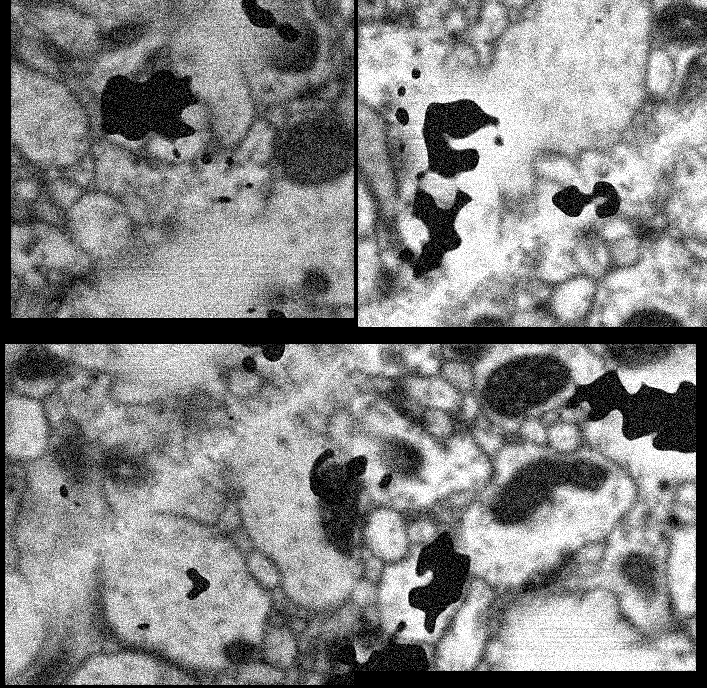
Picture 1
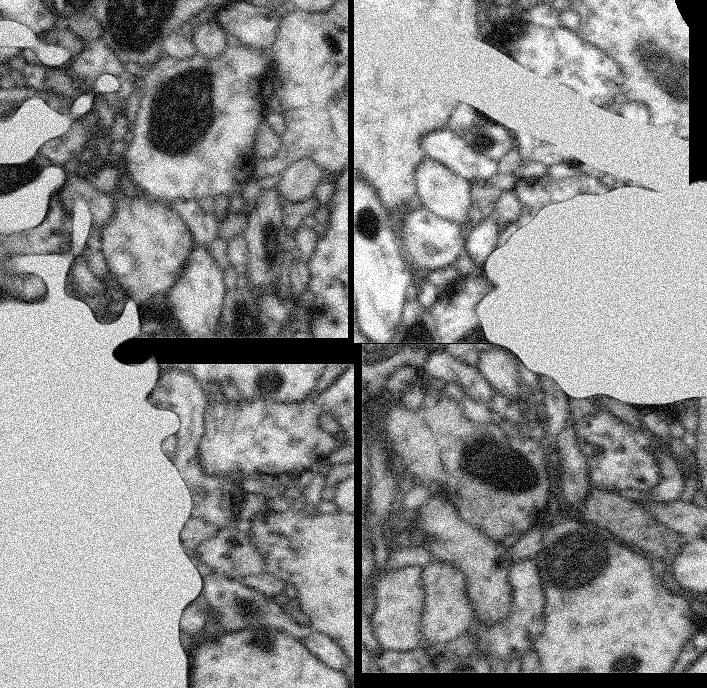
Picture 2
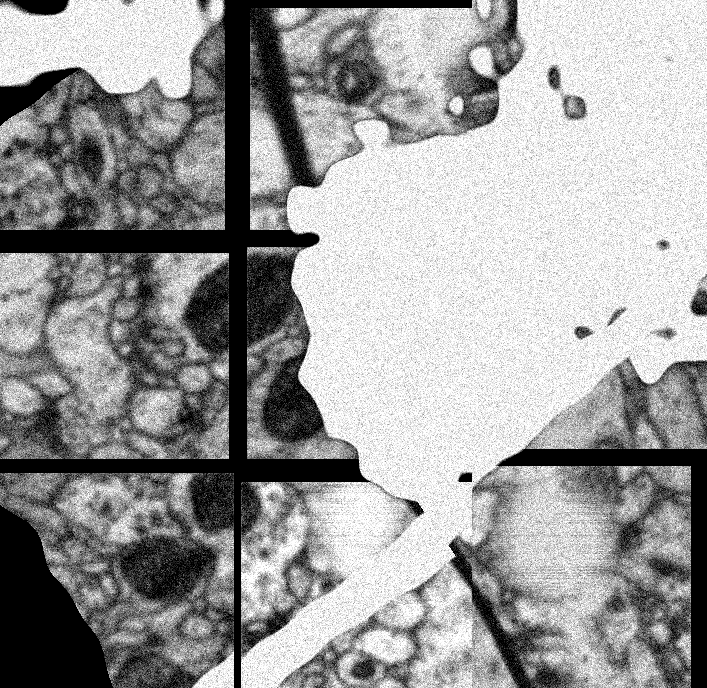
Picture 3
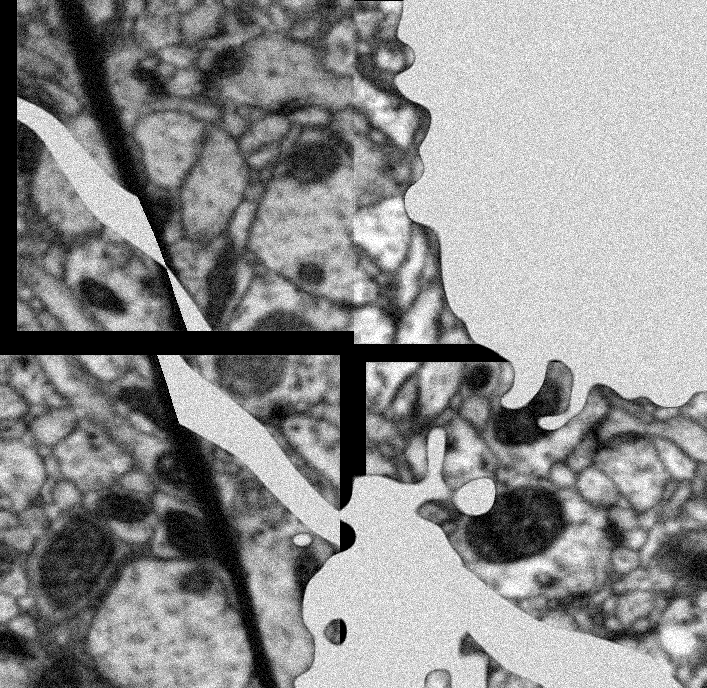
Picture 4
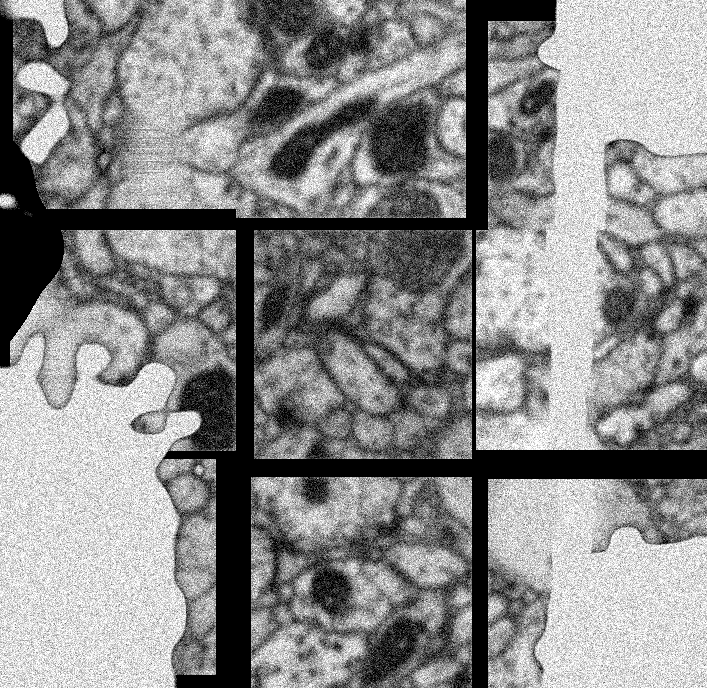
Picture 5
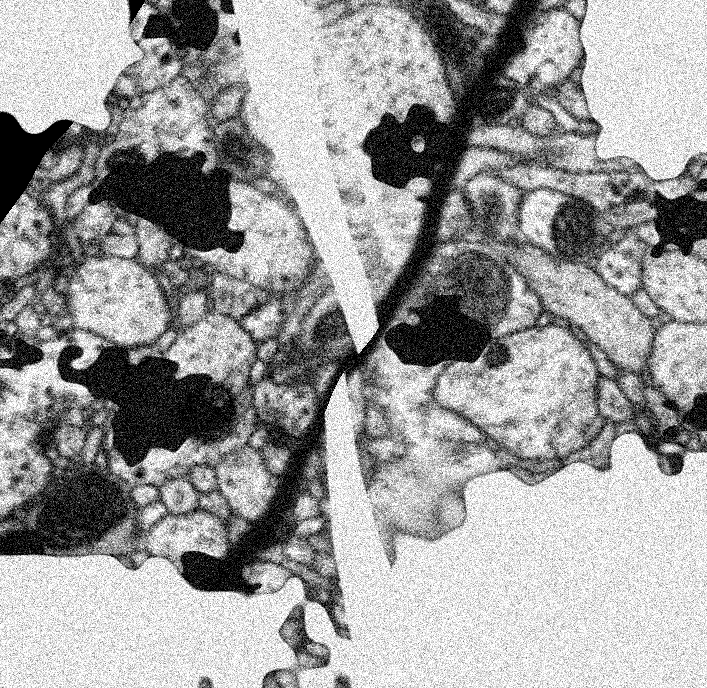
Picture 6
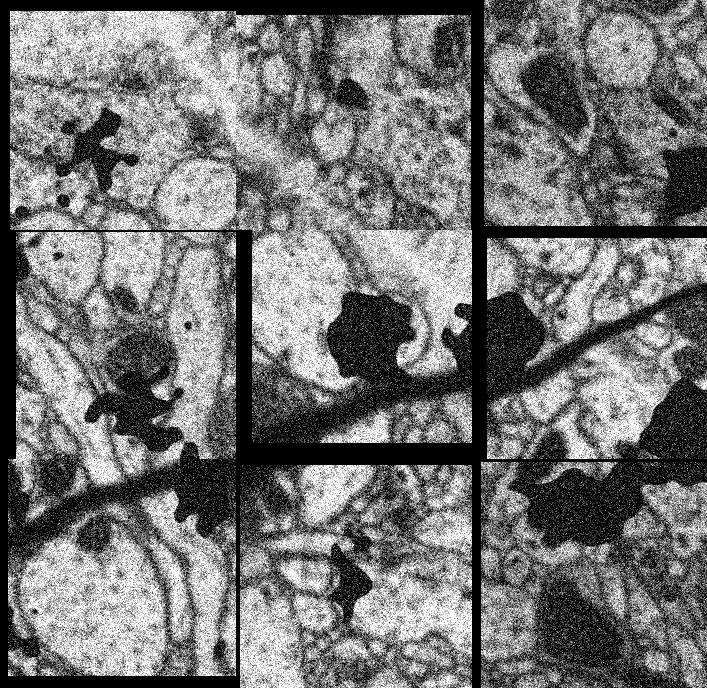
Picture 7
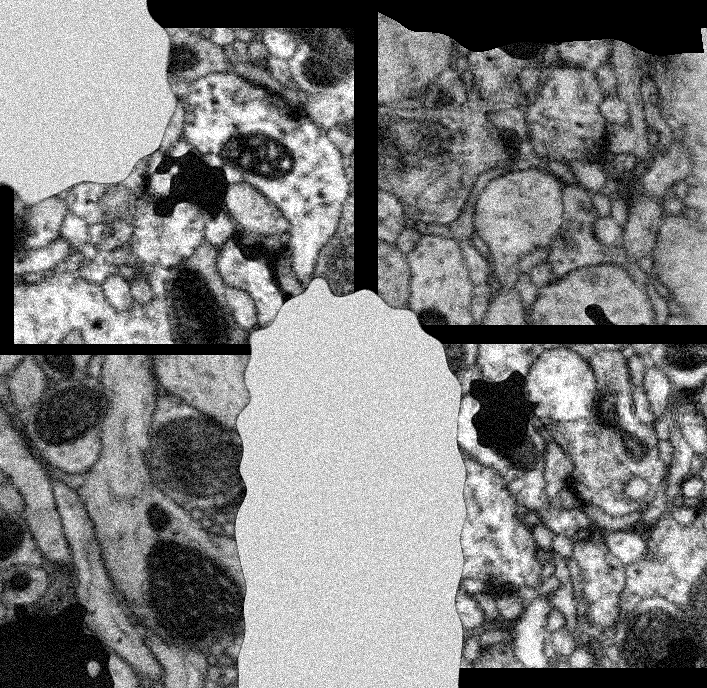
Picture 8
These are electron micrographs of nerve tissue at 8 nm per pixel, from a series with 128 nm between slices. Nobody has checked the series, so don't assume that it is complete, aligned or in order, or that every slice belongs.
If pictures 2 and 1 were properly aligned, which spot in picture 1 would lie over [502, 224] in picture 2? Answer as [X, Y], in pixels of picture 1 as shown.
[613, 267]

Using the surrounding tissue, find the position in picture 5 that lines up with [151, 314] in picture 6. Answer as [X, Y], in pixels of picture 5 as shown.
[119, 340]

